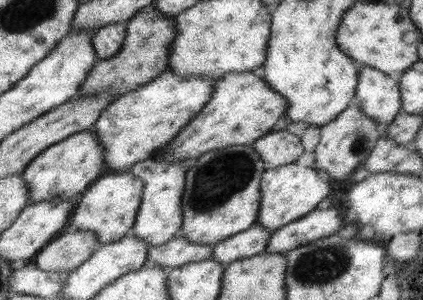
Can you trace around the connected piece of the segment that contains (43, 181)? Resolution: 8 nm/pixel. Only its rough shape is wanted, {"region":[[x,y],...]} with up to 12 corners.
{"region":[[93,130],[24,168],[29,204],[72,200],[105,168]]}

